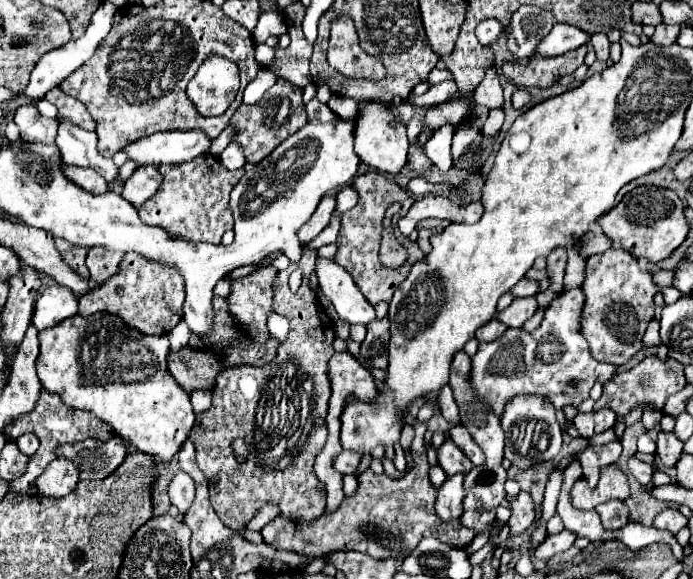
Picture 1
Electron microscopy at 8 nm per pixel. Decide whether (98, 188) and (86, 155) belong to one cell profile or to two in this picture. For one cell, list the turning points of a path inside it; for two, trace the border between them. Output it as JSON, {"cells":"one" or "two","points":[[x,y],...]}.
{"cells":"two","points":[[61,161],[64,161],[66,164],[69,165],[81,165],[81,167],[91,168],[92,170],[99,172],[107,180],[108,183]]}

